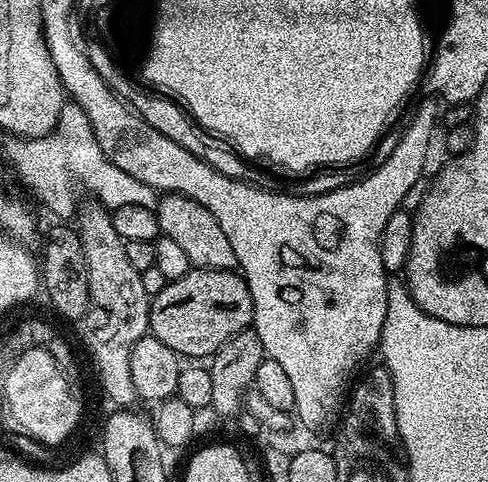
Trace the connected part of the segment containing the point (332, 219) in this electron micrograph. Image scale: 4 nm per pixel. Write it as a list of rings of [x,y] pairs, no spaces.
[[[64,51],[60,59],[55,59],[54,65],[65,92],[89,117],[105,155],[153,191],[185,195],[214,213],[214,221],[222,225],[222,233],[226,233],[230,246],[234,248],[239,270],[252,294],[252,321],[256,336],[264,346],[265,356],[282,365],[282,370],[286,372],[286,378],[294,389],[295,418],[299,425],[301,423],[312,431],[328,431],[332,426],[333,430],[345,410],[346,396],[349,394],[356,366],[380,346],[382,325],[386,321],[386,297],[390,278],[389,272],[382,265],[382,233],[386,229],[386,221],[390,221],[392,214],[401,210],[402,197],[409,192],[410,185],[425,174],[424,162],[432,147],[436,123],[438,127],[437,100],[427,97],[428,99],[421,98],[417,102],[408,128],[402,133],[398,145],[394,145],[394,153],[390,153],[390,157],[386,157],[386,161],[382,161],[382,165],[369,175],[345,182],[338,189],[321,195],[279,195],[273,191],[263,191],[251,183],[243,183],[241,179],[233,179],[230,175],[223,175],[200,158],[199,154],[152,128],[139,112],[119,99],[120,95],[108,86],[94,68],[84,67],[84,63],[80,63],[80,57],[81,55],[76,55],[76,51]]]

